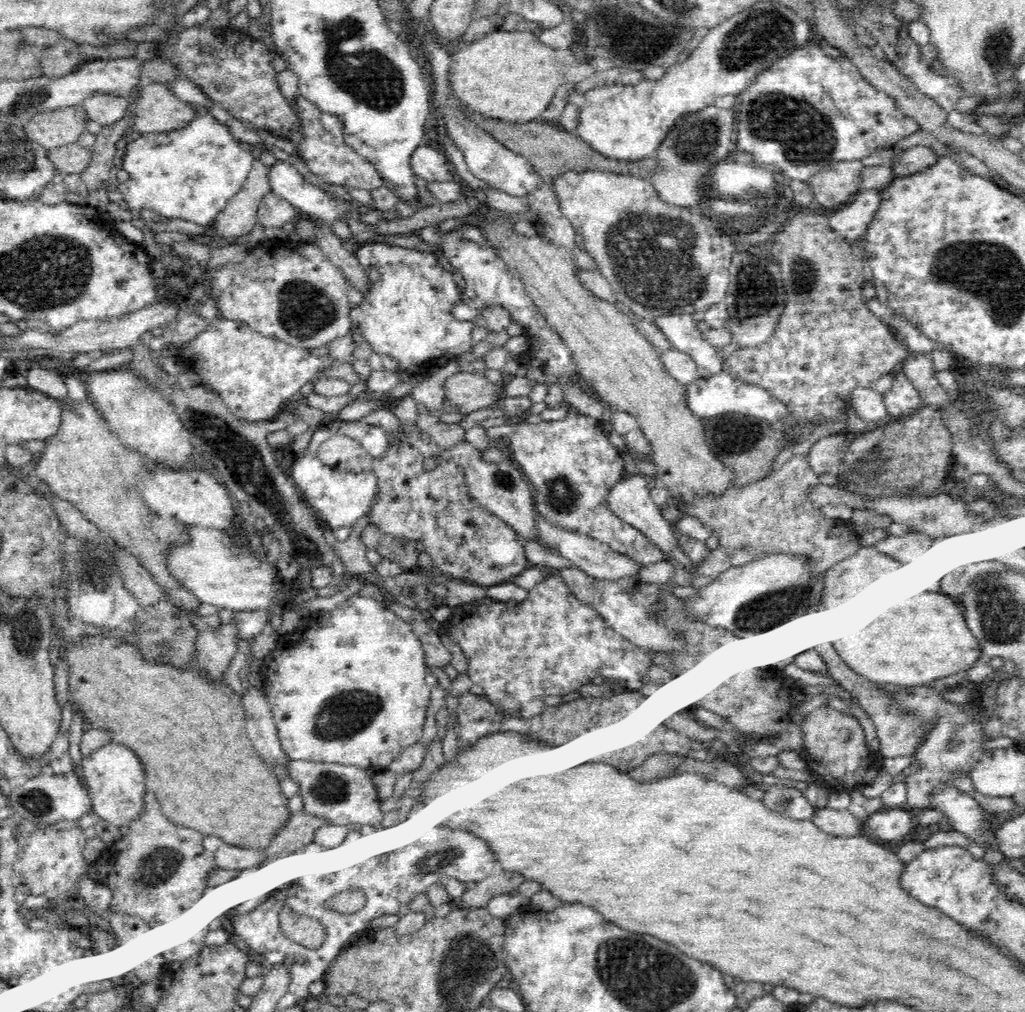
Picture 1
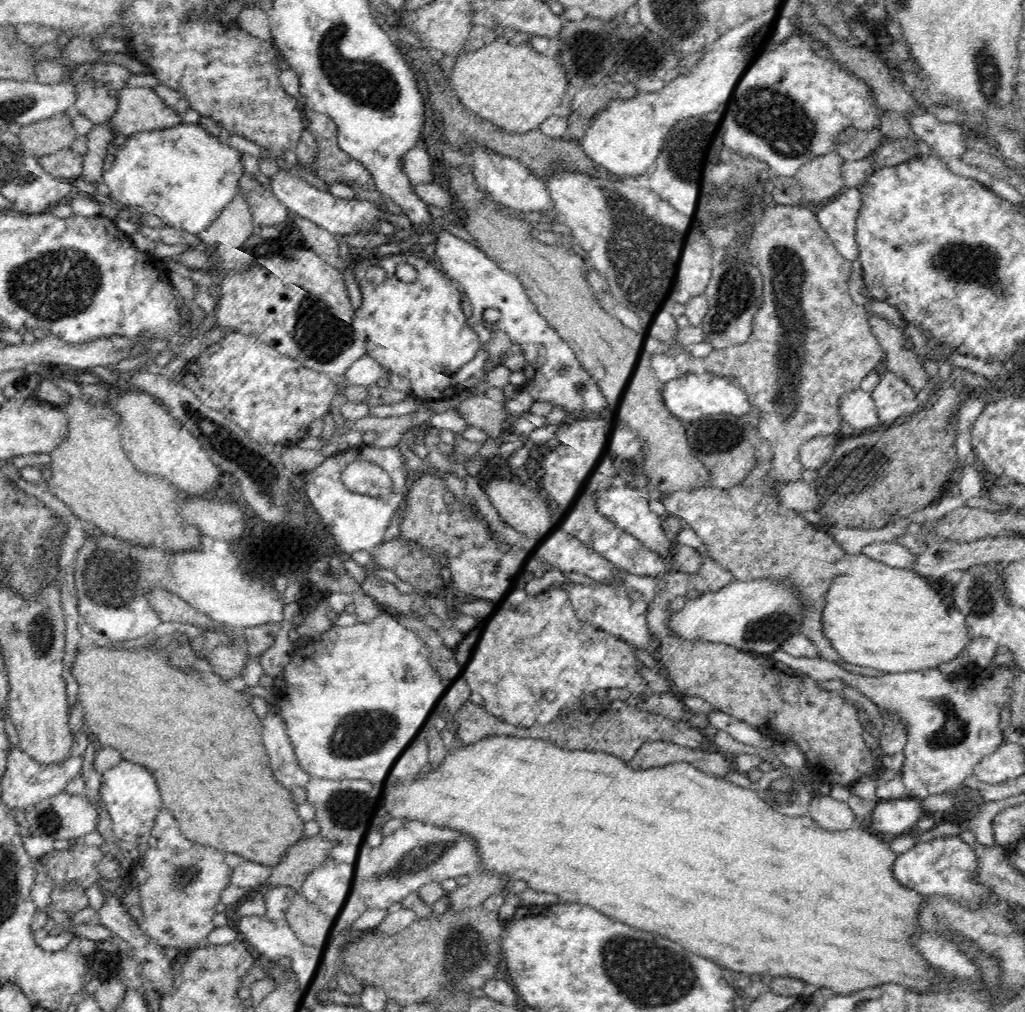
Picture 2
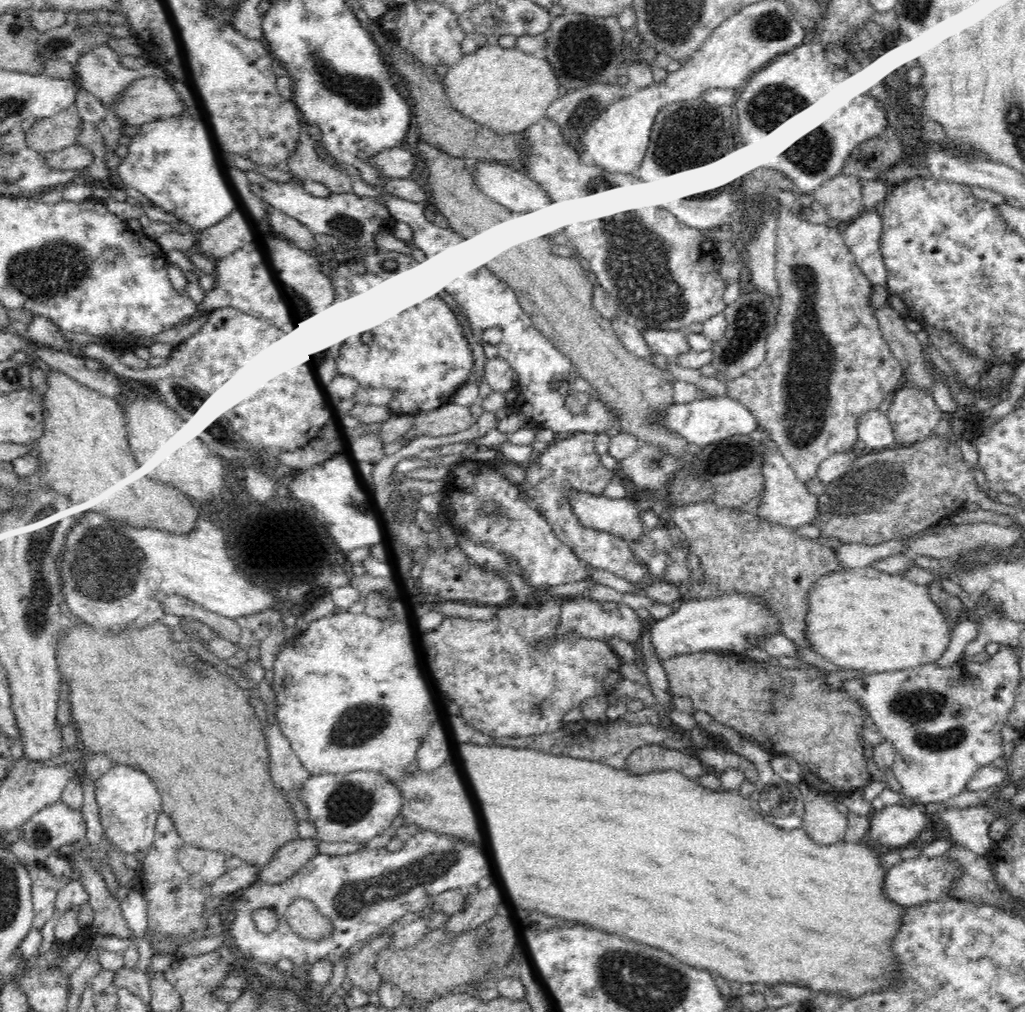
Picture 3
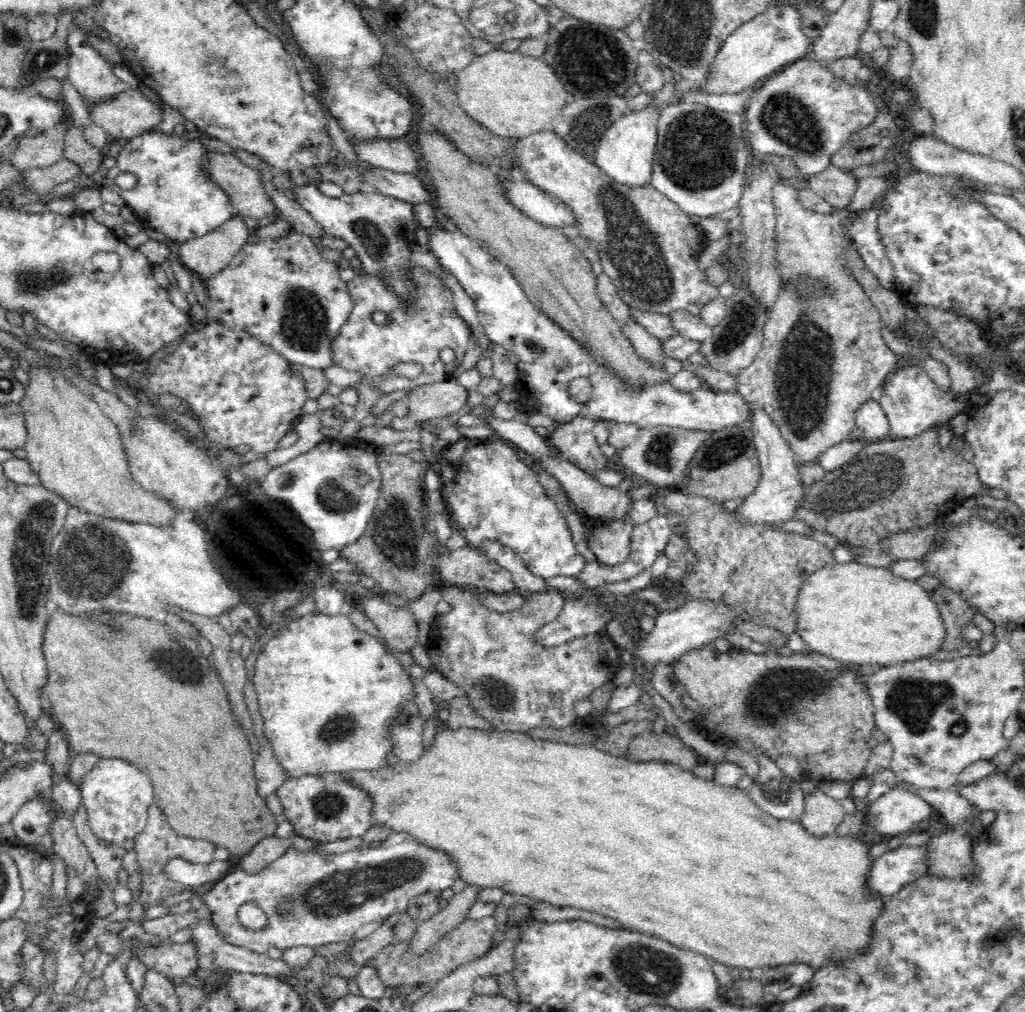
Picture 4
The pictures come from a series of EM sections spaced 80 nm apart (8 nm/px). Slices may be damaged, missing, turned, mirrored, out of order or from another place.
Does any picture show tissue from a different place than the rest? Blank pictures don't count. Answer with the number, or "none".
none

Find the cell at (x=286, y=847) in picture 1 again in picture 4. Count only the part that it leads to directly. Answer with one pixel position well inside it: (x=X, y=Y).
(x=270, y=851)

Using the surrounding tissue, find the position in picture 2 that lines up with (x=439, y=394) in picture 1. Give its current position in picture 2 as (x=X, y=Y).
(x=464, y=418)

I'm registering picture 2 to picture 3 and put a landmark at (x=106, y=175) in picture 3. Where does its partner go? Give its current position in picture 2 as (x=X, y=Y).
(x=91, y=183)

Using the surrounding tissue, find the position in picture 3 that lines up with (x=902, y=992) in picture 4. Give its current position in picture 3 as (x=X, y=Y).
(x=908, y=1008)

